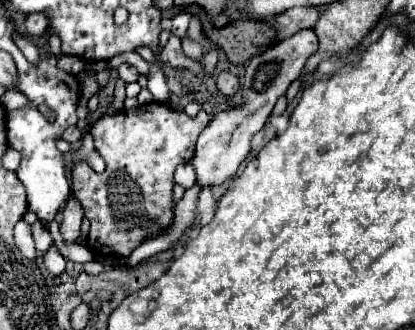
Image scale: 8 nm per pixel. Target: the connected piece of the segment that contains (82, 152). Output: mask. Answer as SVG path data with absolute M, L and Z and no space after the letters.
M85 134L85 138L81 140L81 146L73 152L73 160L71 160L71 164L77 166L79 162L89 164L89 166L91 166L95 172L99 172L99 174L105 170L105 162L103 158L99 156L99 152L95 150L91 134Z

